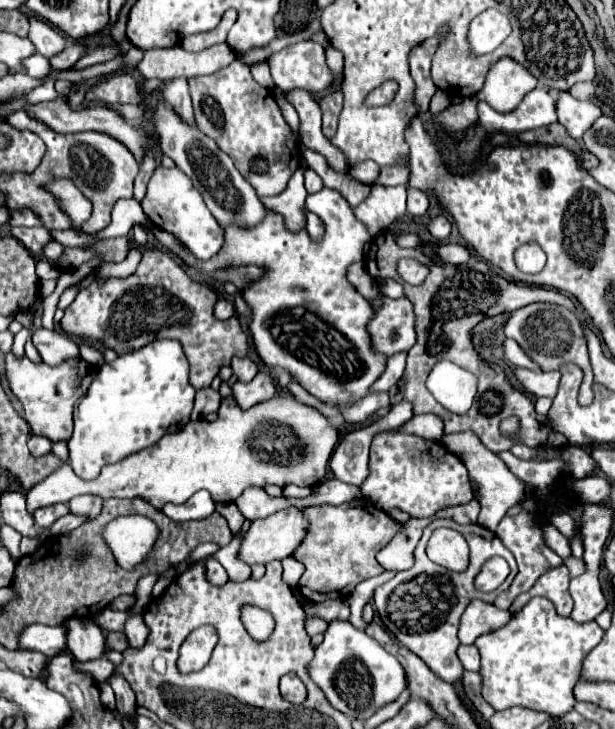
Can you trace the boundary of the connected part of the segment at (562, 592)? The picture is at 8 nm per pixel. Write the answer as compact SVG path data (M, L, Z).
M565 564L549 570L545 576L539 578L539 582L525 594L521 594L513 604L511 604L511 614L519 612L519 608L523 608L523 604L527 604L531 598L535 596L545 596L549 598L559 616L569 616L571 610L573 610L573 600L571 600L571 594L569 594L569 570Z

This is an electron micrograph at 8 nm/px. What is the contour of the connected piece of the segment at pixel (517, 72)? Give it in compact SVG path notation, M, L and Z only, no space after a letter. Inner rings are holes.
M503 56L489 70L483 88L475 96L497 112L511 112L535 86L537 80L531 76L531 72L527 72L527 68L523 68L517 60Z

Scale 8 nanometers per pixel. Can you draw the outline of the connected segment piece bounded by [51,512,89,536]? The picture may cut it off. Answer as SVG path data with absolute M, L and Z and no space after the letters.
M69 512L67 516L59 518L59 520L51 526L51 532L53 532L53 536L61 536L61 534L67 534L67 532L79 528L79 526L85 524L85 522L89 522L87 516L77 516L77 514L71 514L71 512Z

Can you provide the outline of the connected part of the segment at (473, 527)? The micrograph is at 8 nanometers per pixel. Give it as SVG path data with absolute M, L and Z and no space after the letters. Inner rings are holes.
M441 518L441 520L433 520L417 548L415 548L415 564L413 568L409 570L403 570L403 572L397 572L395 578L391 578L389 582L381 584L377 590L375 590L375 596L373 596L373 604L375 604L375 610L379 612L383 624L387 626L387 630L405 646L409 648L413 654L417 654L429 668L431 672L435 672L441 680L449 682L449 684L455 684L463 678L463 664L457 656L457 648L459 648L459 638L457 638L457 628L459 628L459 618L463 614L463 610L467 608L467 604L473 600L473 598L481 598L485 602L493 602L503 590L509 588L511 580L515 578L517 574L517 564L515 564L515 558L513 554L501 544L501 540L487 528L479 526L479 524L469 524L469 526L463 526L463 524L455 524L455 520L449 520L449 518ZM439 526L447 526L447 528L457 528L463 538L467 540L469 548L471 548L471 562L469 562L469 568L465 572L451 572L439 564L433 564L427 554L425 554L425 544L431 536L431 532ZM493 556L501 556L509 562L509 568L511 568L511 574L507 576L507 580L493 592L481 592L475 588L475 576L481 572L483 564L493 558Z

